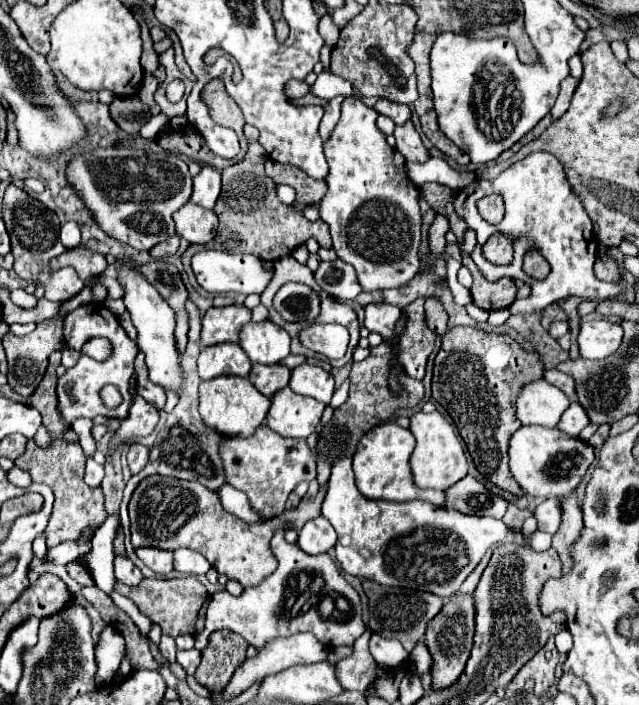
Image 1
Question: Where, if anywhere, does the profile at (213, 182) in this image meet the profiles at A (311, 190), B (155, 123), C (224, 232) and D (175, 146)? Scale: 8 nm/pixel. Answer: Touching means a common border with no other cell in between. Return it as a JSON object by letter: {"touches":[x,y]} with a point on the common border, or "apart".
{"A":"apart","B":"apart","C":{"touches":[220,189]},"D":{"touches":[211,166]}}

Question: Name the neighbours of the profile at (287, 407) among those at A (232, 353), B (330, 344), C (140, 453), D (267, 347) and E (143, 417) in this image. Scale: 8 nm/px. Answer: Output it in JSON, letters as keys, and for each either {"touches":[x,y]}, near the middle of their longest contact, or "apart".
{"A":"apart","B":"apart","C":"apart","D":"apart","E":"apart"}

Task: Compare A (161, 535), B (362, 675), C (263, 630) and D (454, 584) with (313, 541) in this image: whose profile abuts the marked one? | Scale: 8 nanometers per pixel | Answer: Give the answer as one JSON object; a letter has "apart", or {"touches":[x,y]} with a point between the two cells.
{"A":{"touches":[307,521]},"B":"apart","C":{"touches":[309,554]},"D":{"touches":[331,526]}}

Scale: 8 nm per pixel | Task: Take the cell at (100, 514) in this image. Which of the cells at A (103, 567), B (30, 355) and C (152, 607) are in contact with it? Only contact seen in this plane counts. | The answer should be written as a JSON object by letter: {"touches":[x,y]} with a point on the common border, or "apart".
{"A":{"touches":[101,523]},"B":{"touches":[45,371]},"C":"apart"}

